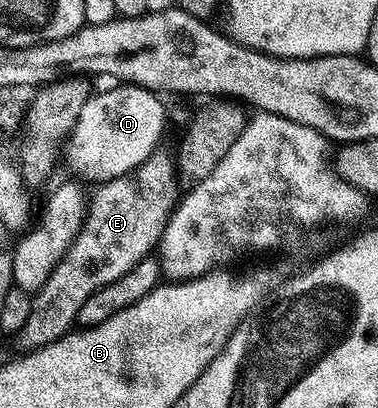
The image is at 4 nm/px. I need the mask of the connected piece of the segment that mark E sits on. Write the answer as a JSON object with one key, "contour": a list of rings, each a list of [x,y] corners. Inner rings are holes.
{"contour":[[[156,149],[150,157],[130,175],[122,175],[116,179],[111,179],[107,183],[98,184],[94,188],[95,196],[90,196],[87,205],[87,216],[83,218],[81,229],[77,233],[75,240],[69,245],[65,257],[49,273],[49,281],[32,298],[31,308],[29,309],[29,321],[25,321],[22,330],[19,331],[17,342],[23,349],[34,349],[44,347],[53,341],[57,341],[62,335],[76,326],[79,310],[85,301],[97,289],[117,281],[125,273],[129,273],[141,260],[148,258],[158,248],[159,238],[163,236],[167,222],[175,212],[176,206],[181,198],[179,191],[179,179],[177,174],[177,163],[174,158],[167,156],[163,149]]]}

